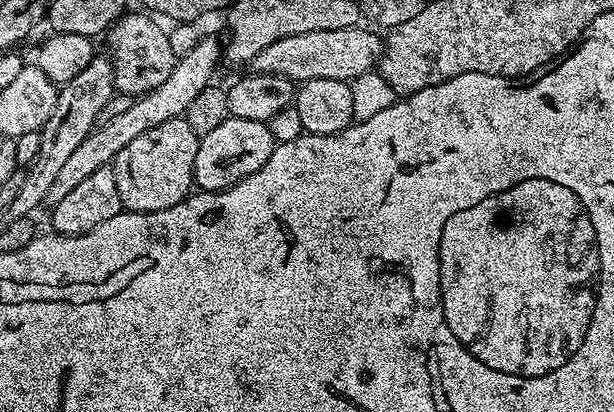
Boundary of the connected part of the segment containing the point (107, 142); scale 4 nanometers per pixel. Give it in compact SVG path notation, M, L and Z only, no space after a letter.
M202 36L197 45L189 49L189 53L176 58L172 73L161 85L146 95L132 98L127 112L113 117L113 121L99 123L95 130L89 133L89 137L85 137L85 141L77 145L77 150L67 158L66 164L57 173L57 178L47 194L47 203L51 205L59 203L81 184L85 177L92 176L97 169L114 164L117 153L121 153L121 149L125 149L129 141L141 137L145 129L154 129L165 121L186 116L193 97L197 97L201 89L212 86L214 79L211 78L215 75L215 66L218 65L219 59L221 63L222 51L220 40L218 43L213 37Z

